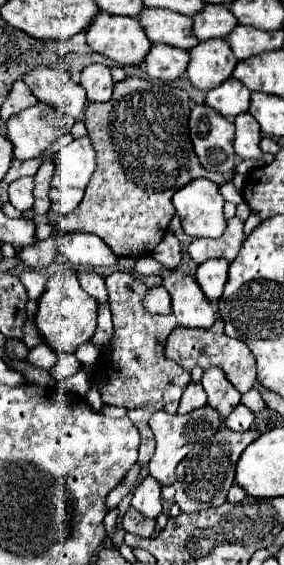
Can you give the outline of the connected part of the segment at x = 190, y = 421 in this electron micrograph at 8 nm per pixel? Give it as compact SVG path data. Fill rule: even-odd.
M210 406L198 408L192 414L168 414L164 410L158 410L152 414L152 418L148 420L150 430L154 432L154 442L156 442L156 452L148 464L148 472L152 478L156 478L162 486L170 486L174 484L174 470L178 466L178 462L190 452L190 448L202 440L202 438L210 438L212 434L216 434L220 428L224 428L224 424L218 418L218 412Z

